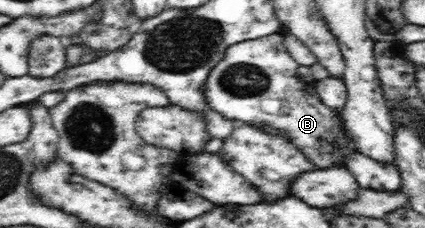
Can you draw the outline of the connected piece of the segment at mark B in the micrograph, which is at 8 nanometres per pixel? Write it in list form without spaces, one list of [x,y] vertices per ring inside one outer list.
[[[283,32],[235,43],[234,46],[229,47],[221,62],[215,64],[209,72],[207,83],[203,85],[203,98],[212,110],[220,113],[224,118],[257,127],[265,125],[281,130],[282,133],[279,135],[293,142],[318,169],[341,168],[338,147],[344,146],[348,139],[344,137],[345,125],[340,123],[340,110],[331,109],[321,101],[316,93],[316,80],[308,66],[300,66],[287,52]]]

